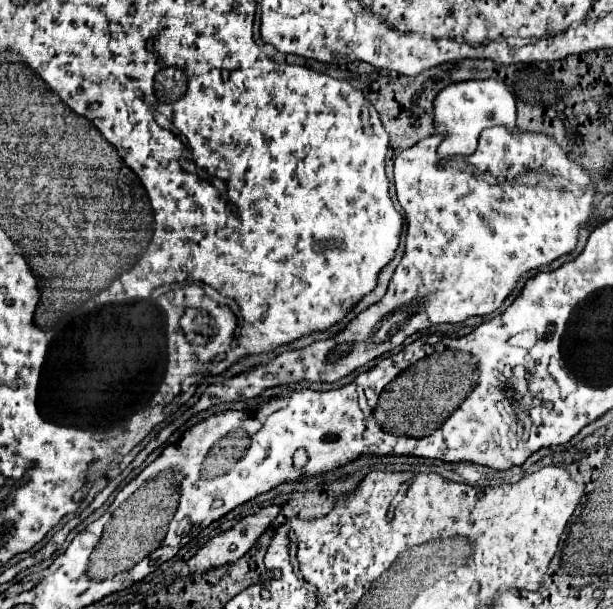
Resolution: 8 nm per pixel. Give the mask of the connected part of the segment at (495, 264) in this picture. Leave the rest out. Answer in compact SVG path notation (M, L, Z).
M491 127L481 133L477 151L469 157L439 159L437 147L439 135L431 135L395 159L397 201L405 213L407 233L405 255L391 277L385 297L361 311L337 335L303 349L285 351L265 367L255 367L249 373L227 379L227 385L209 385L199 403L185 411L187 417L162 428L156 436L158 446L147 445L140 451L81 515L55 533L53 543L63 545L69 531L99 509L132 470L197 413L219 403L255 399L269 387L301 381L335 383L393 351L417 331L441 323L461 323L473 315L491 315L525 273L549 265L575 249L579 229L591 217L593 185L589 173L567 159L553 137L527 131L509 133L505 127Z

